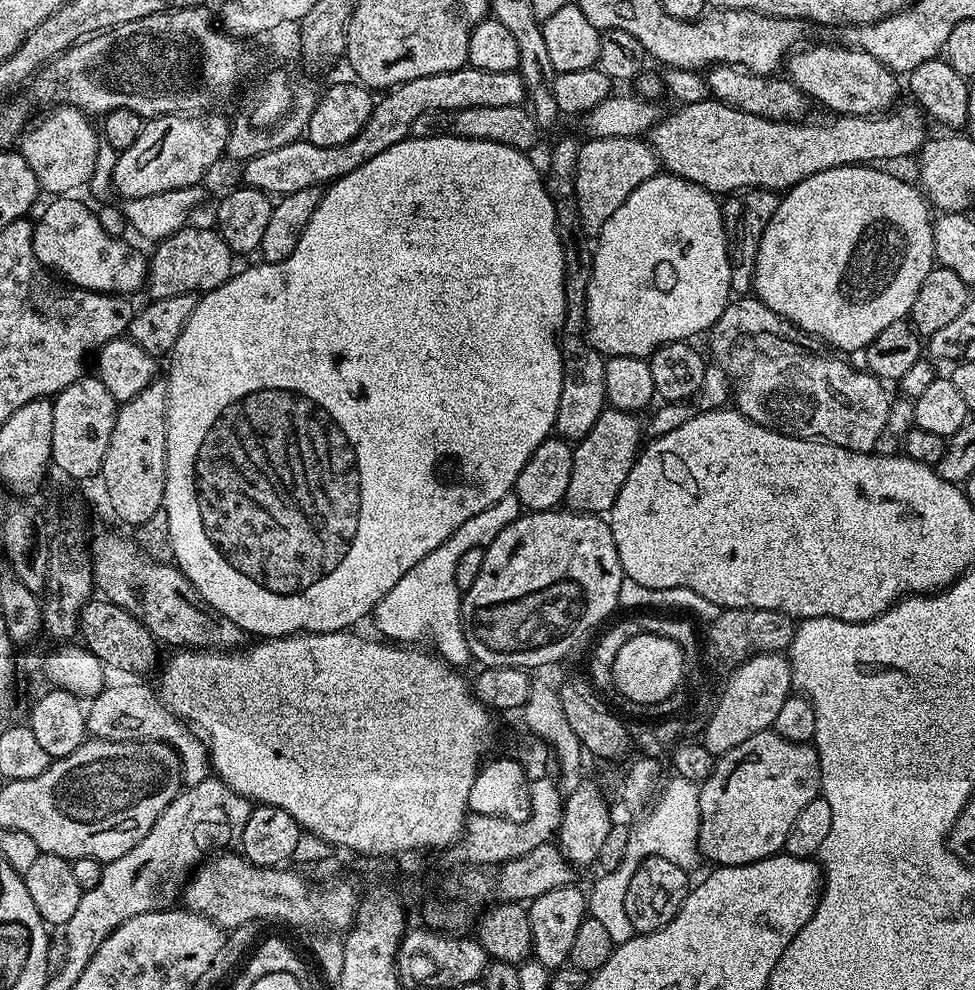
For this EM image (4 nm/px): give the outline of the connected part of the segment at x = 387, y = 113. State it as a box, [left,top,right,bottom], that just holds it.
[243,66,526,198]

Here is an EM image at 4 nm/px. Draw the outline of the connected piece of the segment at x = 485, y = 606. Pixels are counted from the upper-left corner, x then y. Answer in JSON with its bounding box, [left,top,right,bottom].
[460,510,625,670]

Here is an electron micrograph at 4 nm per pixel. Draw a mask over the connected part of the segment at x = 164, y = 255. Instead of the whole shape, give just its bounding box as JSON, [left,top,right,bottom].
[147,228,234,300]

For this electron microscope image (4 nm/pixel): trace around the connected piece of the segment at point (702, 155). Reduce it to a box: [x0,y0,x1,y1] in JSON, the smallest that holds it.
[646,98,926,194]

